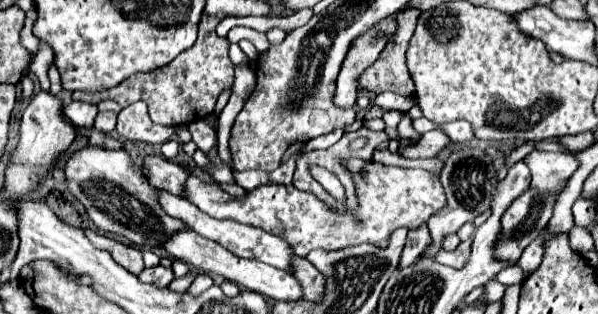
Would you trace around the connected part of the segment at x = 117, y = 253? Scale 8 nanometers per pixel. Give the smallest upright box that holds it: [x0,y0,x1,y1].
[84,229,144,275]

